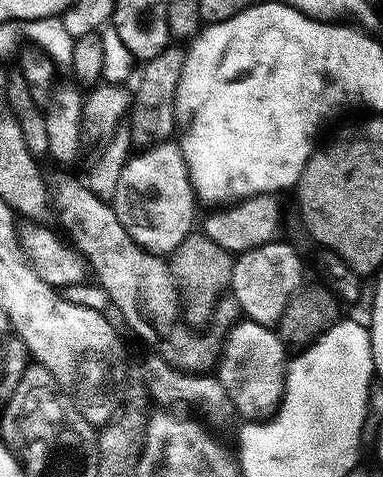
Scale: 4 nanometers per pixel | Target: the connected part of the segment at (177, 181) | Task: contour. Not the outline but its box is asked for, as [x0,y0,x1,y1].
[110,143,196,255]

